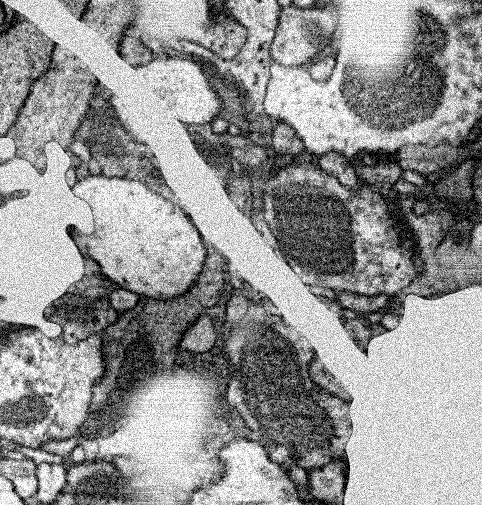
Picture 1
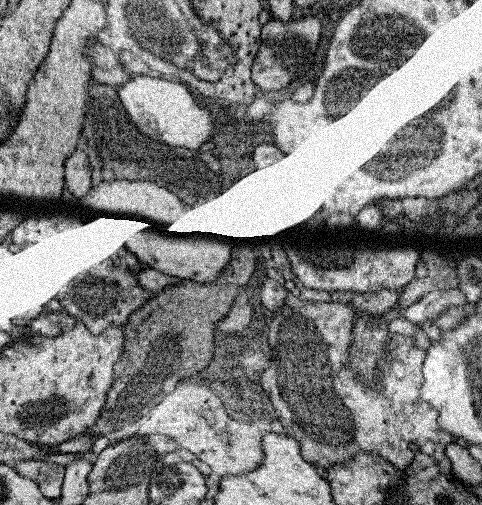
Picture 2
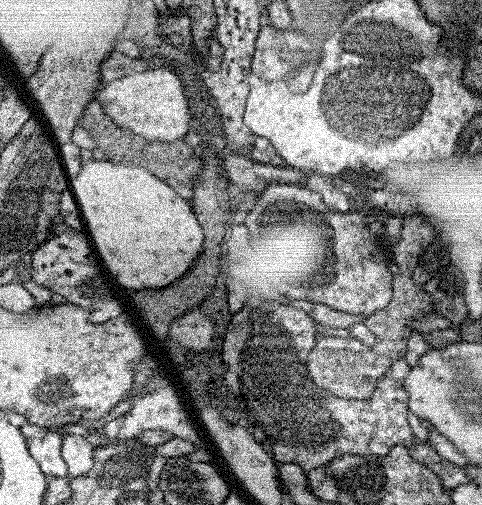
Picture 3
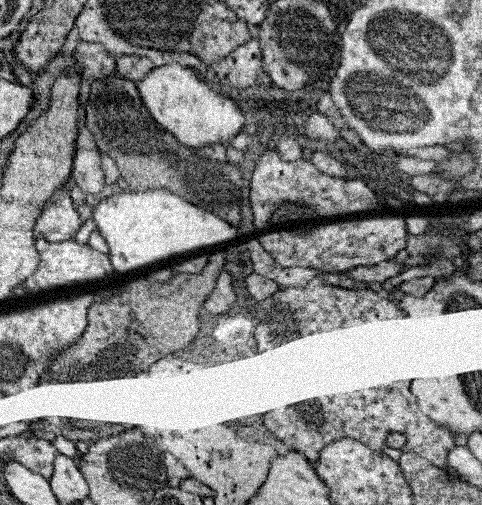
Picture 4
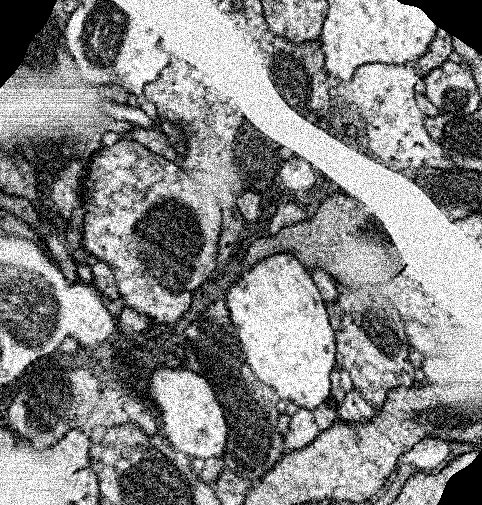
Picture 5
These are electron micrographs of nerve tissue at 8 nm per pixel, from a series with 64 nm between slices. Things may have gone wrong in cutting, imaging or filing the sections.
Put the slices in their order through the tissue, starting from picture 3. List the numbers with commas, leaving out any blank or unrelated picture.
3, 1, 2, 5, 4

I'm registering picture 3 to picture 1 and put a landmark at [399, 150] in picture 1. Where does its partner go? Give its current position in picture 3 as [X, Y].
[383, 163]

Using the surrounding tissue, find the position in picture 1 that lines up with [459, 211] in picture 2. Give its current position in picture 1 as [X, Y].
[459, 161]

